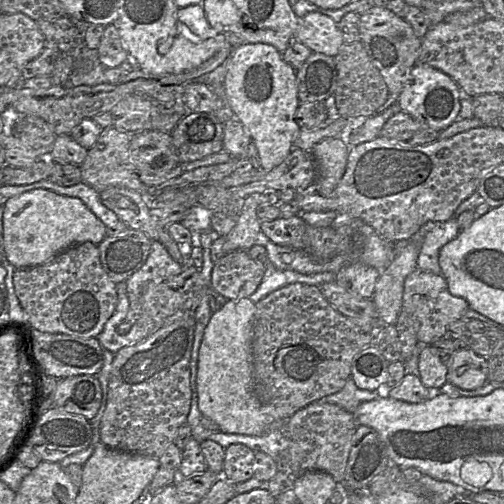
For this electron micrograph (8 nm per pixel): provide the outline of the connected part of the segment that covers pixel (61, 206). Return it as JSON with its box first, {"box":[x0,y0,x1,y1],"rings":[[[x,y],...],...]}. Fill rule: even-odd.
{"box":[4,189,106,269],"rings":[[[33,189],[11,197],[4,204],[4,255],[16,269],[39,266],[69,247],[92,242],[99,245],[106,235],[106,226],[79,198],[57,194],[47,189]]]}

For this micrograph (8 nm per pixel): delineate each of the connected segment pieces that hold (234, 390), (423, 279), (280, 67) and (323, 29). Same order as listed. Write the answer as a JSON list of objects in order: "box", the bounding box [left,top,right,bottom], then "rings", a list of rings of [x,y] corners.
[{"box":[196,298,287,436],"rings":[[[250,298],[229,300],[210,319],[199,349],[196,373],[198,408],[227,434],[261,436],[267,430],[281,430],[287,420],[268,423],[253,388],[253,326],[255,303]]]},{"box":[403,269,469,346],"rings":[[[416,269],[404,282],[403,311],[406,311],[416,322],[418,342],[432,346],[432,343],[444,337],[449,325],[463,319],[463,314],[469,309],[468,303],[453,296],[442,275],[436,275]]]},{"box":[224,43,301,171],"rings":[[[245,43],[234,51],[224,80],[225,92],[232,111],[241,121],[260,156],[261,169],[269,171],[282,163],[294,148],[301,127],[295,121],[299,107],[296,70],[286,63],[274,46],[264,43]]]},{"box":[295,12,344,57],"rings":[[[309,12],[300,18],[295,36],[312,52],[333,57],[344,44],[337,23],[319,12]]]}]

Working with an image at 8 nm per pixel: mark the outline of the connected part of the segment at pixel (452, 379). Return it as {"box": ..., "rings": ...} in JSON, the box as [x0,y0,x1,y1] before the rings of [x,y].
{"box":[446,348,487,390],"rings":[[[469,348],[455,351],[446,363],[447,382],[463,390],[474,390],[487,382],[487,358]]]}

